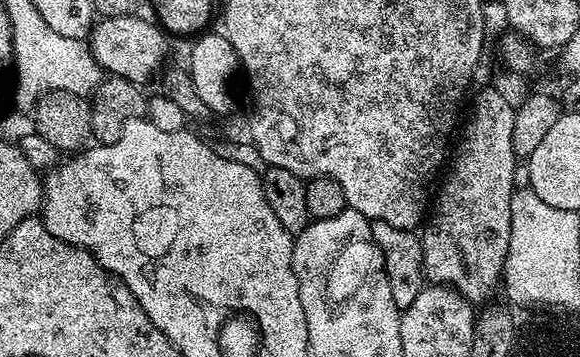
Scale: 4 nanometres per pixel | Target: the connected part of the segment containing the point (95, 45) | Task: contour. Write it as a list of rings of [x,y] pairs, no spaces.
[[[110,16],[99,19],[88,35],[92,57],[109,75],[126,78],[132,84],[144,86],[159,68],[168,48],[167,35],[159,25],[141,16]]]

